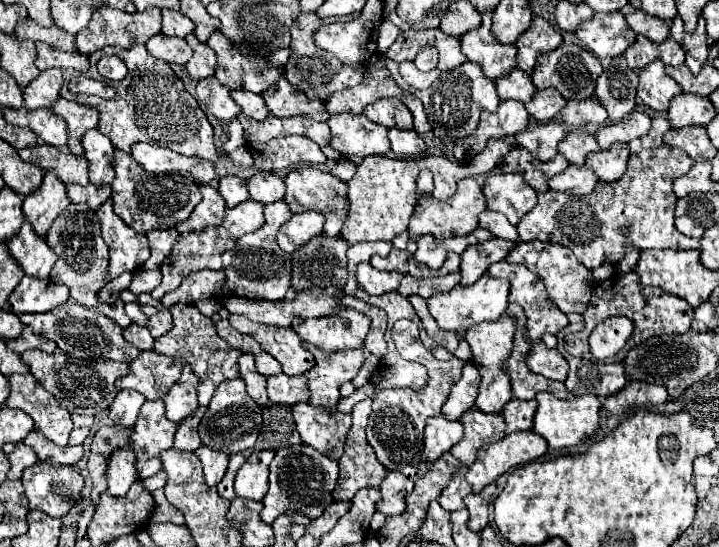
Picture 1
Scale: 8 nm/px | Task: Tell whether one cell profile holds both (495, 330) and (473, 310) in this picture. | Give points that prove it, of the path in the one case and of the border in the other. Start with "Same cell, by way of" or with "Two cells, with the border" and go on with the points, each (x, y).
Two cells, with the border (471, 362), (473, 352), (465, 339), (465, 333), (473, 325), (485, 321), (497, 321), (504, 314)

